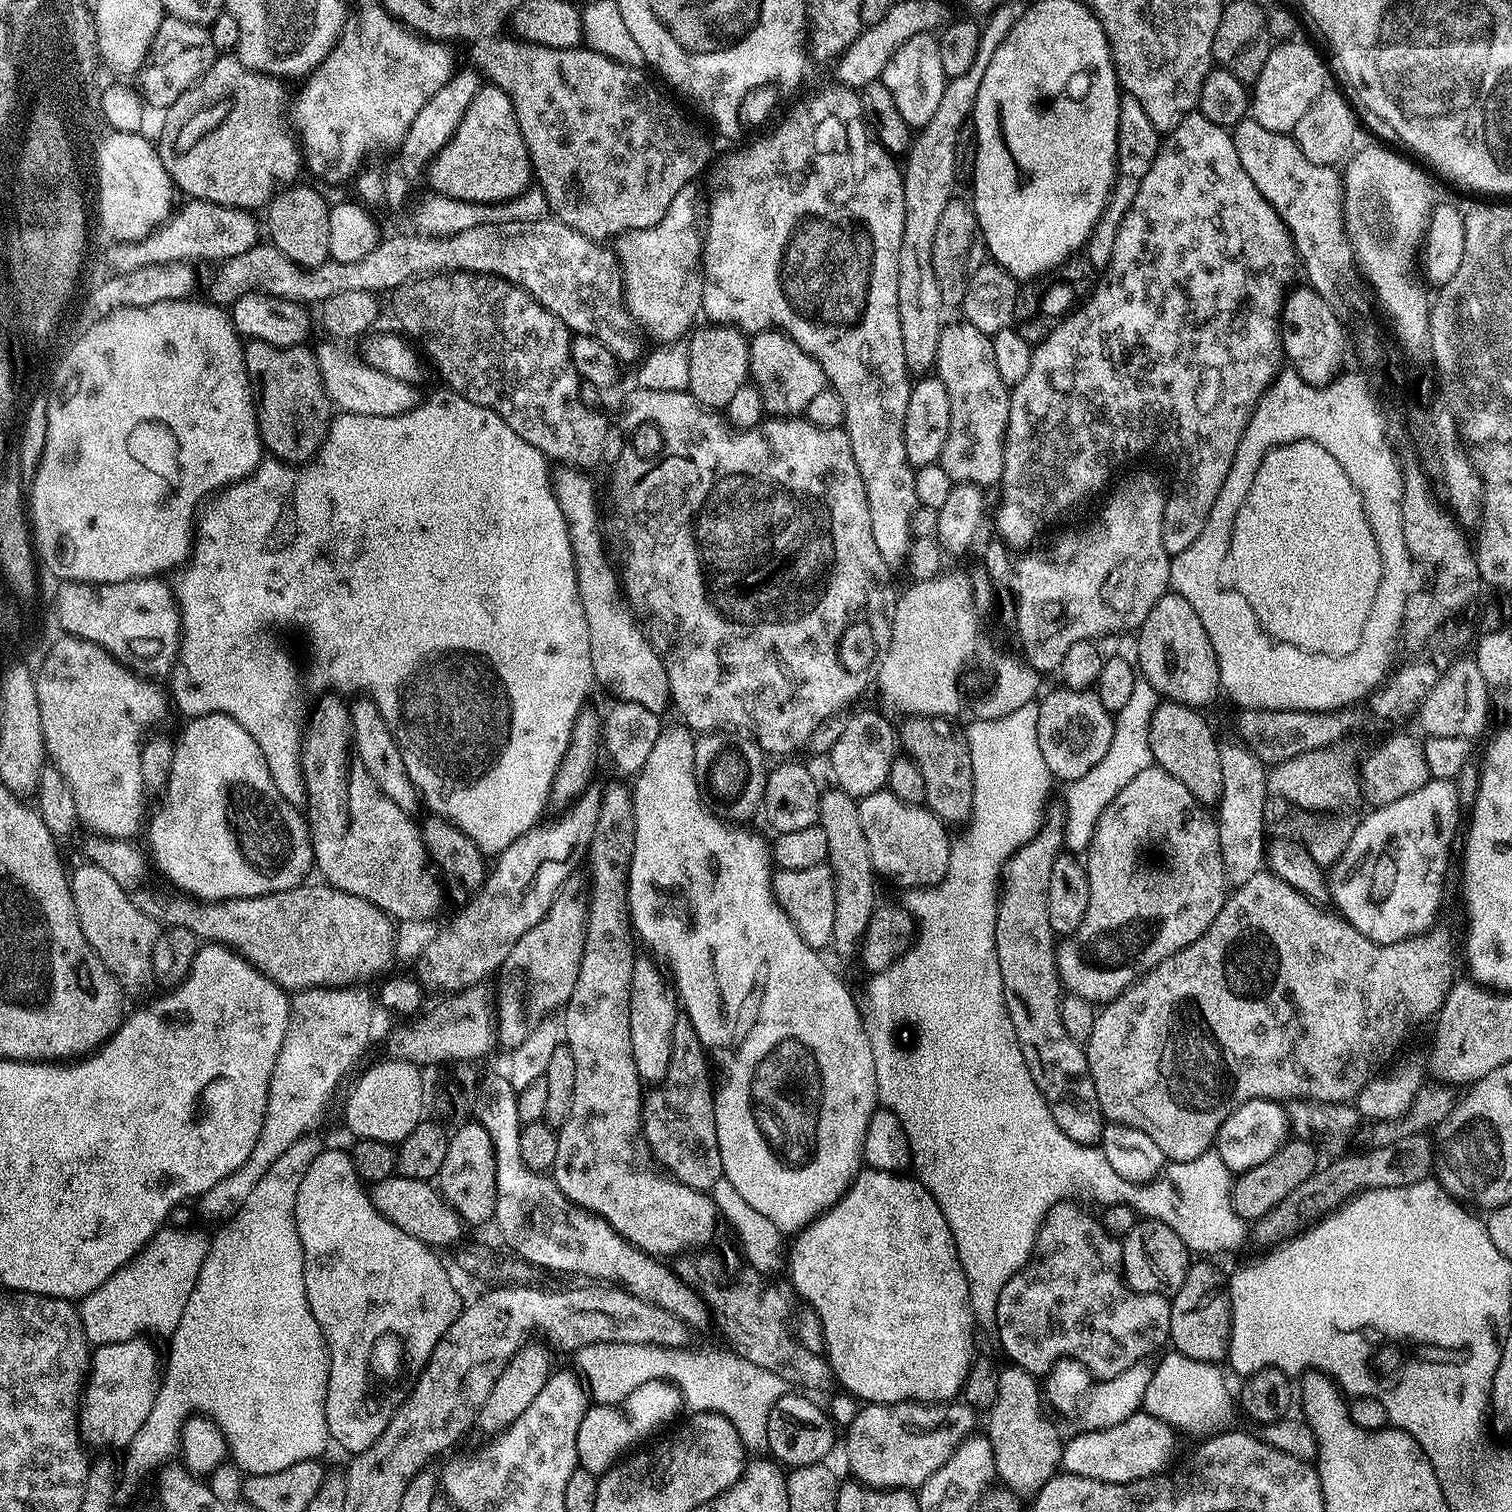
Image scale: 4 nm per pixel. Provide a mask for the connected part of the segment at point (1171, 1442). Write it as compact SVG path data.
M1143 1410L1135 1412L1130 1418L1126 1418L1126 1422L1118 1426L1084 1430L1081 1433L1081 1436L1076 1436L1064 1444L1064 1452L1061 1454L1063 1471L1070 1476L1081 1476L1107 1484L1129 1484L1135 1480L1145 1480L1148 1476L1161 1475L1169 1467L1167 1464L1171 1462L1172 1455L1176 1452L1178 1439L1176 1429Z

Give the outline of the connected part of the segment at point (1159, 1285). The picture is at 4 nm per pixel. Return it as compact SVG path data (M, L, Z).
M1141 1219L1130 1230L1128 1236L1123 1237L1124 1246L1124 1283L1134 1292L1144 1292L1146 1295L1158 1295L1171 1297L1182 1286L1182 1282L1188 1273L1190 1263L1190 1253L1161 1220Z

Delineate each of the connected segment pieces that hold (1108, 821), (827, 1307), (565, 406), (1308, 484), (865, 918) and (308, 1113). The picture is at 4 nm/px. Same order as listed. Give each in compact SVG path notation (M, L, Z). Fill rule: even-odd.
M1151 766L1135 775L1117 796L1113 798L1112 804L1102 810L1097 820L1096 829L1093 832L1092 842L1086 849L1086 871L1088 874L1088 885L1090 886L1090 902L1086 906L1086 914L1078 926L1078 930L1071 936L1061 939L1056 947L1056 975L1059 977L1063 991L1077 996L1093 1006L1103 1006L1114 998L1122 995L1131 984L1143 978L1147 972L1154 970L1166 958L1170 958L1175 952L1181 952L1186 946L1190 946L1197 938L1218 918L1218 910L1222 910L1226 899L1226 877L1224 875L1224 863L1222 862L1222 850L1218 838L1218 824L1207 807L1174 778L1174 774L1166 774L1166 770Z
M865 1167L857 1172L852 1180L852 1187L833 1208L813 1220L807 1228L795 1233L790 1251L786 1256L786 1273L792 1279L792 1288L805 1300L812 1304L816 1316L820 1319L820 1332L824 1335L826 1359L832 1368L835 1383L845 1393L860 1402L869 1404L902 1404L919 1402L922 1404L943 1404L952 1402L963 1393L966 1374L970 1370L974 1353L972 1353L972 1328L974 1317L972 1306L968 1302L968 1283L962 1270L960 1260L956 1257L954 1238L950 1234L950 1226L930 1190L922 1186L920 1181L908 1174L883 1172L880 1168Z
M441 272L427 278L409 280L408 283L395 289L391 293L390 299L392 299L392 308L396 311L397 322L424 347L425 354L432 359L433 366L440 371L441 378L448 383L445 385L462 398L466 398L486 410L494 410L494 414L498 414L498 418L502 418L502 422L506 422L506 426L510 426L510 430L516 429L516 412L524 412L524 416L520 416L520 420L524 420L524 424L528 424L528 420L532 420L532 416L536 416L536 420L544 420L544 428L548 428L548 420L552 420L552 428L548 428L548 432L556 432L556 416L560 416L560 420L564 420L564 416L568 416L568 420L572 420L572 412L576 412L576 416L587 412L588 408L582 406L582 398L578 398L578 390L582 381L576 373L576 367L572 361L573 333L569 332L568 327L557 316L550 314L550 310L543 308L538 301L518 286L505 280L499 280L497 276L483 276L480 272Z
M1295 440L1295 441L1294 441L1294 442L1290 442L1290 443L1289 443L1289 444L1280 444L1280 445L1278 445L1278 446L1277 446L1277 447L1276 447L1276 448L1271 448L1271 449L1270 449L1270 450L1269 450L1269 452L1268 452L1268 453L1266 453L1266 454L1265 454L1265 456L1264 456L1264 457L1263 457L1263 458L1262 458L1262 462L1266 462L1266 470L1264 470L1264 472L1266 472L1266 484L1270 484L1270 496L1272 496L1272 500L1276 500L1276 502L1278 502L1278 504L1280 504L1280 508L1278 508L1278 512L1280 512L1280 514L1276 514L1276 516L1280 516L1280 518L1264 518L1264 516L1266 516L1266 514L1264 514L1264 508L1252 508L1252 510L1256 510L1256 526L1252 526L1252 524L1248 524L1248 522L1244 522L1244 526L1246 526L1246 528L1232 528L1232 541L1231 541L1231 542L1230 542L1230 550L1229 550L1229 551L1228 551L1228 559L1227 559L1227 563L1228 563L1228 564L1229 564L1229 565L1230 565L1230 572L1231 572L1231 568L1232 568L1232 576L1233 576L1233 578L1234 578L1234 579L1235 579L1235 580L1236 580L1236 581L1234 581L1234 587L1235 587L1235 589L1236 589L1236 591L1237 591L1237 592L1241 592L1241 594L1243 594L1243 596L1244 596L1244 597L1245 597L1245 598L1246 598L1246 602L1250 602L1250 606L1251 606L1251 607L1252 607L1252 609L1253 609L1253 610L1254 610L1254 614L1255 614L1255 615L1256 615L1256 617L1257 617L1257 618L1258 618L1258 622L1259 622L1259 623L1260 623L1260 624L1261 624L1261 625L1262 625L1262 626L1263 626L1263 627L1264 627L1264 631L1265 631L1265 632L1267 632L1267 633L1268 633L1268 635L1269 635L1269 636L1273 636L1273 637L1274 637L1274 638L1280 638L1280 639L1281 639L1281 642L1282 642L1282 644L1283 644L1283 645L1284 645L1284 646L1287 646L1287 647L1289 647L1289 648L1301 648L1301 650L1303 650L1303 652L1313 652L1313 653L1314 653L1314 654L1326 654L1326 655L1327 655L1327 656L1345 656L1345 655L1346 655L1346 654L1350 654L1350 653L1351 653L1351 652L1352 652L1352 651L1354 651L1354 650L1355 650L1355 648L1356 648L1356 647L1358 647L1358 646L1359 646L1359 645L1360 645L1360 639L1361 639L1361 638L1362 638L1362 634L1363 634L1363 633L1364 633L1364 629L1365 629L1365 627L1366 627L1366 621L1367 621L1367 618L1368 618L1368 611L1369 611L1369 610L1370 610L1370 606L1371 606L1371 605L1372 605L1372 603L1373 603L1373 602L1374 602L1374 594L1375 594L1375 593L1376 593L1376 592L1378 592L1378 591L1381 591L1381 588L1382 588L1382 577L1381 577L1381 575L1380 575L1380 555L1379 555L1379 554L1378 554L1378 546L1377 546L1377 545L1376 545L1376 540L1375 540L1375 538L1374 538L1374 537L1372 537L1372 528L1371 528L1371 527L1370 527L1370 525L1368 525L1368 519L1367 519L1367 518L1366 518L1366 514L1365 514L1365 513L1364 513L1364 506L1363 506L1363 504L1361 504L1361 502L1360 502L1360 498L1359 498L1359 495L1358 495L1358 493L1357 493L1357 491L1356 491L1356 489L1355 489L1355 488L1353 488L1353 486L1352 486L1352 483L1351 483L1351 482L1350 482L1350 478L1346 478L1346 474L1345 474L1345 472L1344 472L1344 471L1343 471L1343 470L1342 470L1342 466L1341 466L1341 465L1340 465L1340 463L1339 463L1339 462L1338 462L1338 458L1334 458L1334 454L1330 454L1330 450L1326 450L1326 449L1325 449L1325 448L1324 448L1324 447L1322 447L1322 446L1321 446L1321 444L1319 444L1319 443L1318 443L1318 442L1314 442L1314 441L1313 441L1313 440ZM1280 474L1282 474L1282 476L1288 476L1288 478L1286 478L1286 480L1282 480L1282 482L1278 482L1278 480L1270 480L1270 478L1272 478L1272 476L1280 476ZM1254 570L1258 570L1258 578L1252 578L1252 576L1248 576L1248 574L1252 574L1252 572L1254 572Z
M829 787L820 797L820 819L818 823L826 830L828 843L827 863L834 874L836 883L836 901L834 902L834 934L831 947L836 948L840 956L857 955L864 939L864 931L868 929L870 918L876 912L876 883L878 877L872 868L870 850L866 846L866 834L862 834L860 806L853 797L839 788Z
M364 986L317 988L295 997L292 1020L270 1082L262 1134L242 1167L218 1182L218 1186L210 1186L210 1190L198 1198L198 1205L206 1215L219 1222L235 1216L246 1198L250 1198L250 1190L262 1182L266 1170L270 1170L270 1166L274 1166L274 1162L278 1162L297 1140L313 1131L312 1127L327 1110L340 1079L355 1066L356 1059L372 1040L374 996L366 989Z

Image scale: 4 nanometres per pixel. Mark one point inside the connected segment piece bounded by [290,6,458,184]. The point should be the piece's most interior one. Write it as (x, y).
(364, 96)

